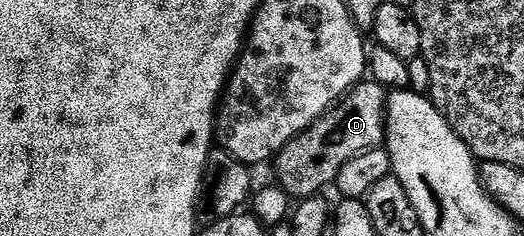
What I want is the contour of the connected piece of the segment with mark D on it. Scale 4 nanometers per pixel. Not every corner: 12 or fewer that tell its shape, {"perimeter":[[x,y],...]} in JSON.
{"perimeter":[[372,79],[277,153],[290,198],[318,196],[343,163],[385,143]]}

